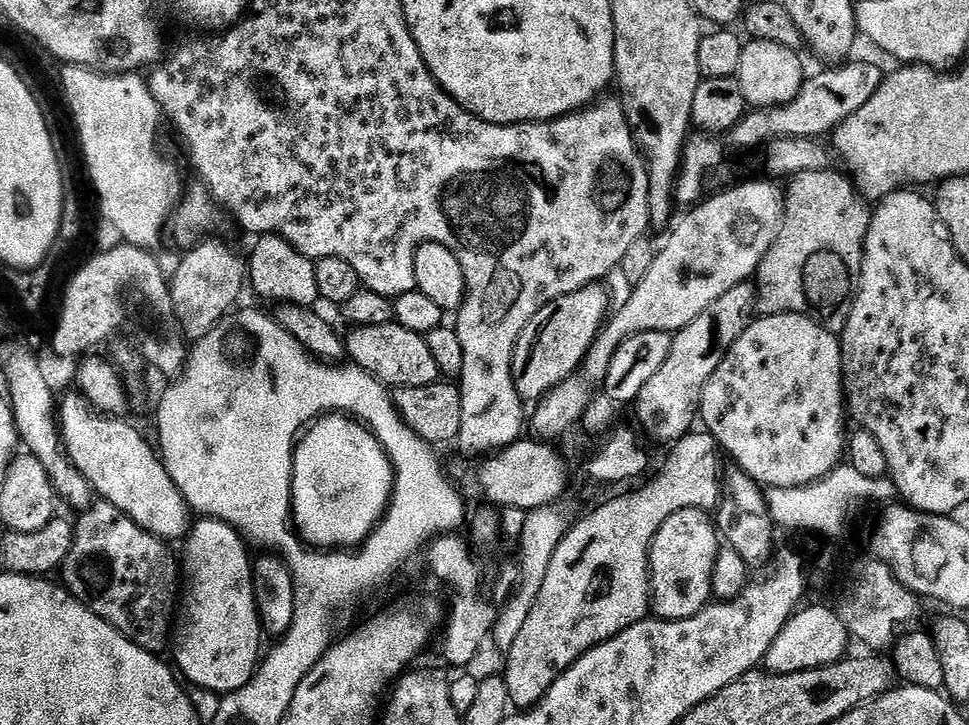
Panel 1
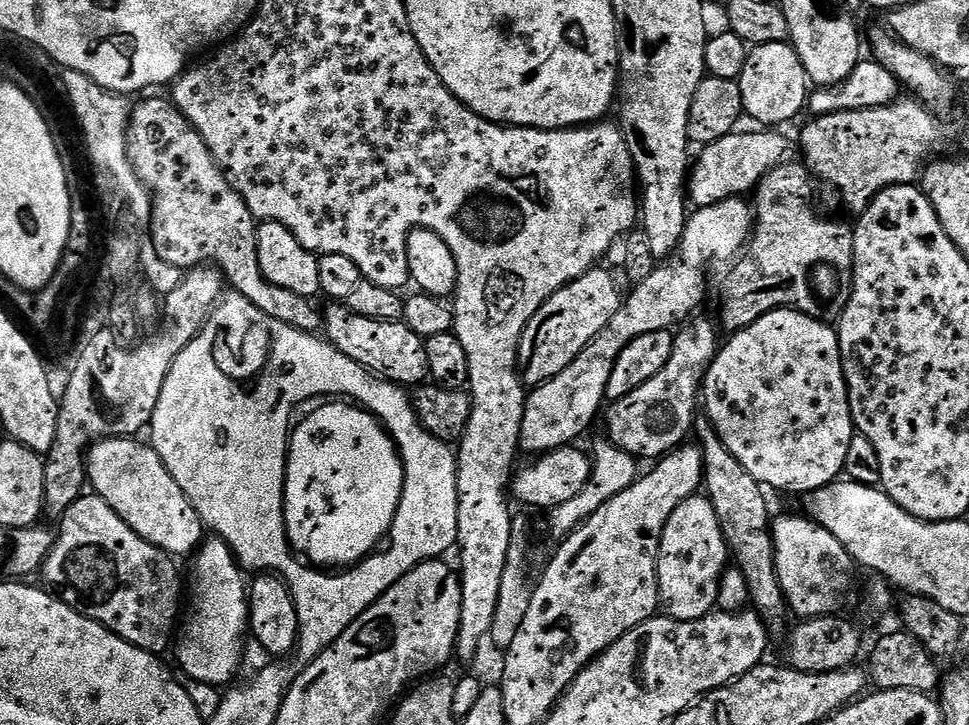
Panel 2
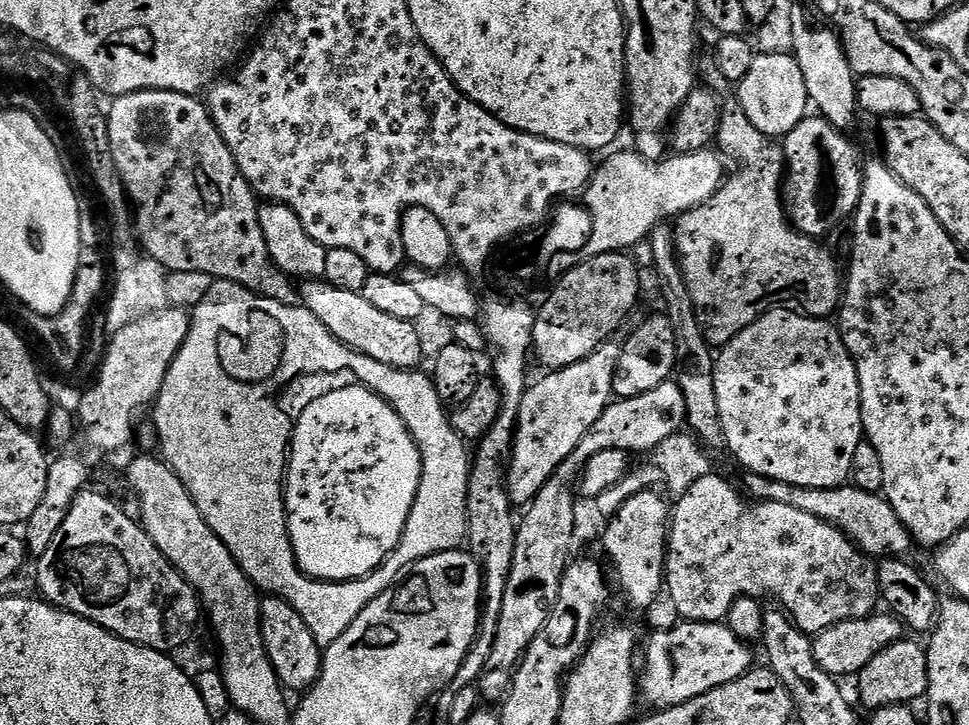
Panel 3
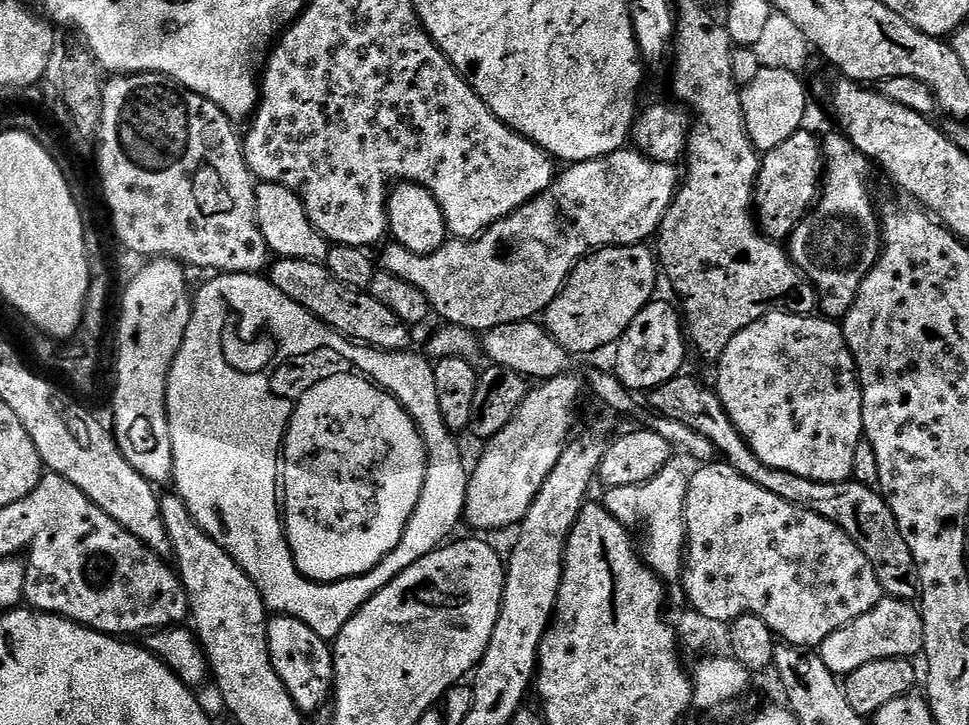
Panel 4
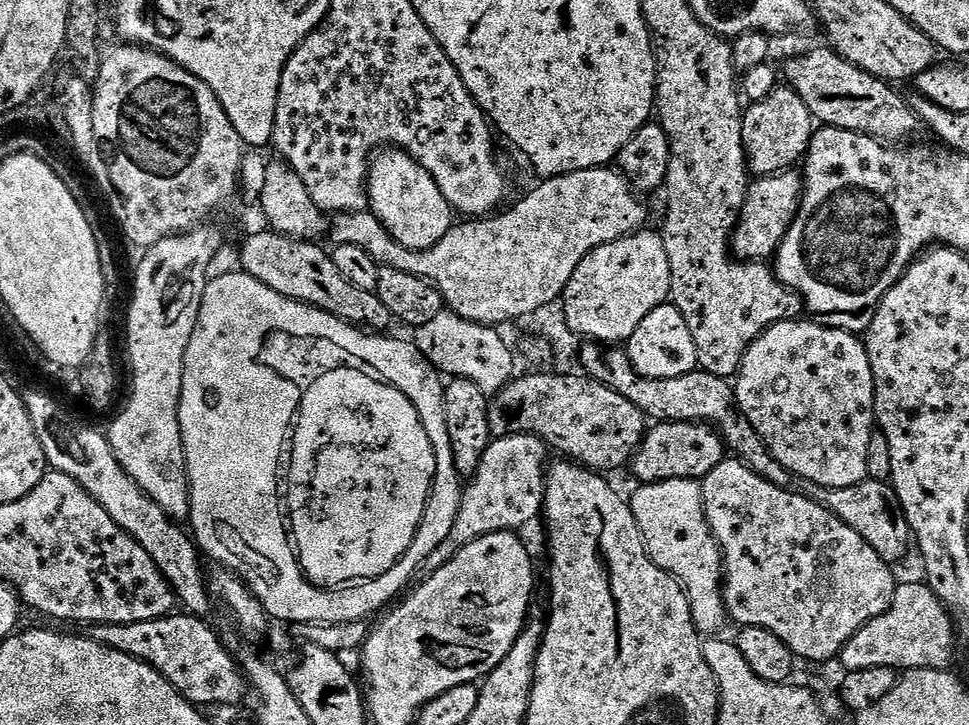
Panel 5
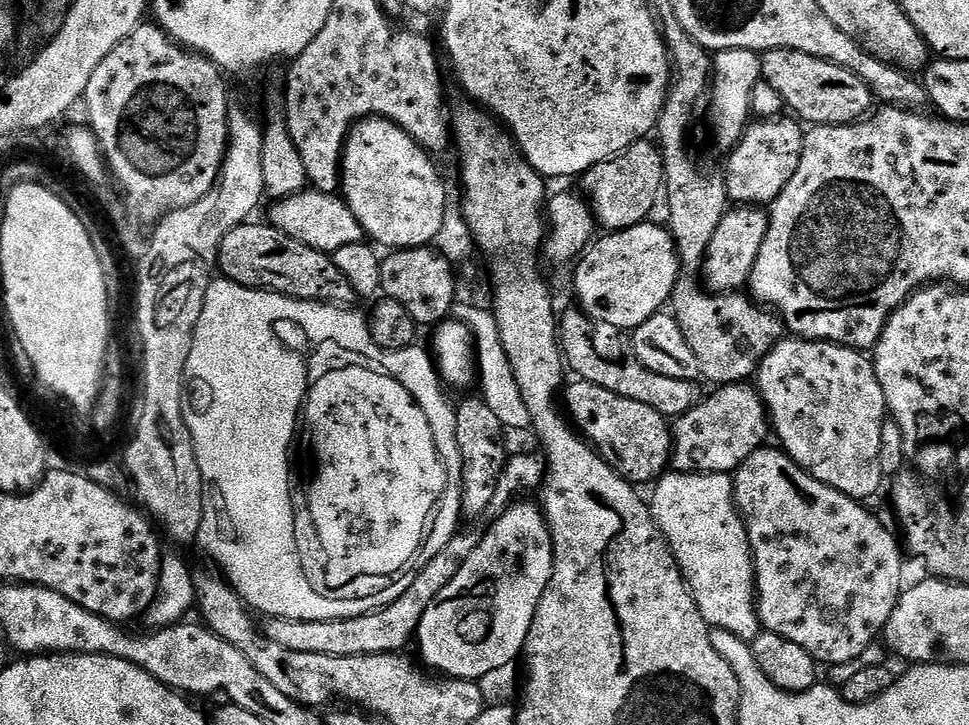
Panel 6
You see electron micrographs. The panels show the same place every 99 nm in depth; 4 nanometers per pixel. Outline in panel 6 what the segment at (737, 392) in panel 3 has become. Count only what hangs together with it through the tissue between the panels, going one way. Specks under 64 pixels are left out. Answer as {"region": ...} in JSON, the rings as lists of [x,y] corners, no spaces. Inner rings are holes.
{"region":[[[785,338],[770,350],[770,354],[760,364],[758,373],[758,391],[760,397],[764,399],[764,408],[768,411],[768,419],[771,427],[774,429],[774,436],[777,436],[779,447],[787,456],[802,470],[809,472],[818,482],[846,494],[851,500],[868,502],[868,499],[880,488],[882,473],[880,470],[880,450],[882,448],[882,426],[888,416],[888,407],[886,406],[886,394],[882,394],[882,386],[878,382],[876,367],[872,365],[871,359],[861,349],[848,348],[844,344],[831,344],[825,340],[802,340],[799,338]]]}

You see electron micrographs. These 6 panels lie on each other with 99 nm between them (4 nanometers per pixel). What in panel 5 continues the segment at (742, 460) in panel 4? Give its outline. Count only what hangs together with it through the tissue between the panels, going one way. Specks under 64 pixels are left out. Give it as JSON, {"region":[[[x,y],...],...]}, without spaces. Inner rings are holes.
{"region":[[[584,342],[580,348],[580,364],[585,373],[593,376],[598,382],[618,390],[622,398],[630,398],[638,410],[656,422],[703,422],[711,424],[720,433],[727,451],[753,468],[757,474],[774,482],[776,486],[792,488],[794,477],[782,462],[778,462],[770,454],[770,450],[762,442],[758,430],[750,426],[747,416],[741,414],[736,407],[736,394],[733,385],[723,376],[715,376],[703,370],[690,374],[682,374],[669,380],[651,380],[638,372],[632,365],[627,351],[620,346],[612,346],[605,354],[599,343]],[[867,479],[858,482],[858,486],[823,488],[809,480],[800,480],[798,488],[814,502],[829,508],[848,526],[858,530],[858,534],[862,534],[862,538],[866,538],[866,542],[874,546],[874,550],[878,551],[887,564],[899,565],[899,560],[907,554],[909,548],[911,550],[912,535],[908,519],[905,517],[904,508],[898,502],[896,492],[887,481]]]}

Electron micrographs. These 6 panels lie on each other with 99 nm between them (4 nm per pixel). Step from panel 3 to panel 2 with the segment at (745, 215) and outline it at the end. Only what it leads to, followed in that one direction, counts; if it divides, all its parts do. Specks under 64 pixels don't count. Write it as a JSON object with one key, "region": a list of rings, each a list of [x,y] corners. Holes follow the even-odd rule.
{"region":[[[800,162],[779,164],[756,185],[752,238],[739,259],[731,265],[732,273],[724,284],[724,305],[720,308],[719,323],[724,323],[729,328],[729,333],[741,332],[743,328],[776,308],[795,308],[797,312],[804,312],[816,320],[825,322],[839,321],[840,315],[846,310],[852,293],[854,228],[851,223],[827,220],[812,209],[812,199],[816,196],[815,186],[817,187],[807,167]]]}

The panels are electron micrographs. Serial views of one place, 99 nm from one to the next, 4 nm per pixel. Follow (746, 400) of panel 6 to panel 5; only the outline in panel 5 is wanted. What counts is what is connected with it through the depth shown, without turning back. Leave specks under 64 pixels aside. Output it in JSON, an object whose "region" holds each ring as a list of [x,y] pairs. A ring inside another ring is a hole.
{"region":[[[656,422],[645,433],[639,450],[632,458],[630,471],[640,484],[660,480],[698,480],[714,470],[726,458],[726,445],[711,424],[703,422]]]}

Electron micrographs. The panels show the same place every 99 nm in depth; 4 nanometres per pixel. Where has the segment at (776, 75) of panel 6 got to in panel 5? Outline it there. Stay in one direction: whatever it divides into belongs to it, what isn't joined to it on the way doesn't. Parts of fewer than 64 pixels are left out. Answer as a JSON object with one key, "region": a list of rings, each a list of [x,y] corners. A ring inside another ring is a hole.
{"region":[[[809,47],[798,57],[783,61],[782,76],[787,87],[793,88],[806,102],[813,121],[829,128],[841,128],[851,132],[861,132],[881,142],[904,142],[918,129],[918,117],[912,111],[911,103],[903,100],[887,80],[871,76],[866,70],[854,66],[842,58],[831,47]]]}

